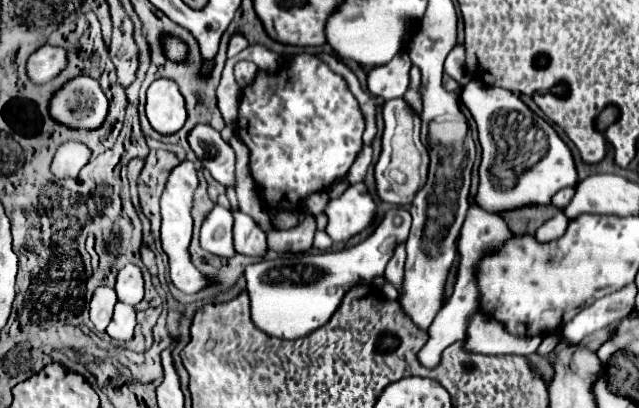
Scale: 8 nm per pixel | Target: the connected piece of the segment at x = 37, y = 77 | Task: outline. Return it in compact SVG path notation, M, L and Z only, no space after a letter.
M47 44L31 54L27 62L27 74L35 84L45 84L57 78L67 68L67 64L67 50Z

